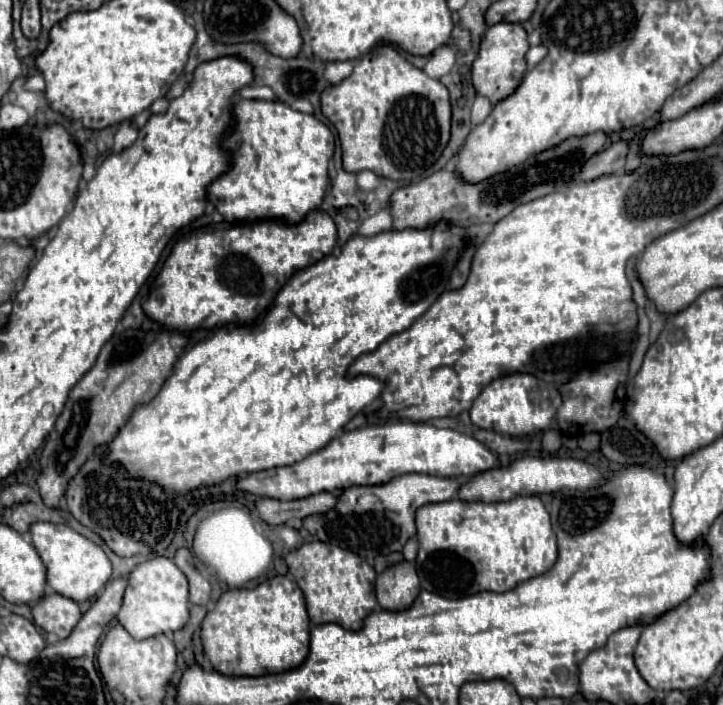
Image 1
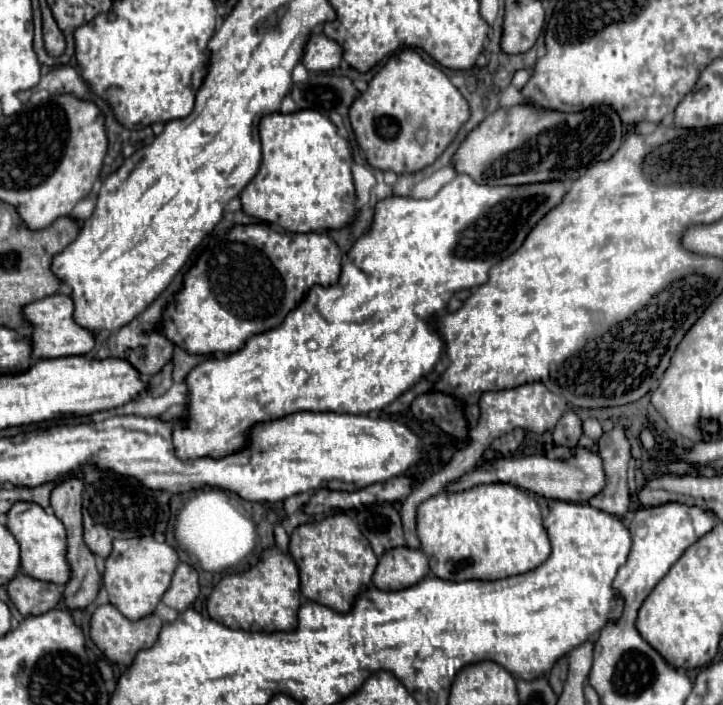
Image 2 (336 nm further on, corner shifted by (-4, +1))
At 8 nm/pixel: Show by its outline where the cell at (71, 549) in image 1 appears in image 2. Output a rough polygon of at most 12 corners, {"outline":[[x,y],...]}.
{"outline":[[13,503],[7,529],[21,571],[65,585],[65,527],[37,503]]}

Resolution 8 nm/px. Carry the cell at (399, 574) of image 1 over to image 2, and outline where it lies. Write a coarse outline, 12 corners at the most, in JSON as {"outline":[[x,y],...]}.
{"outline":[[395,547],[381,555],[373,585],[411,587],[429,573],[421,549]]}

